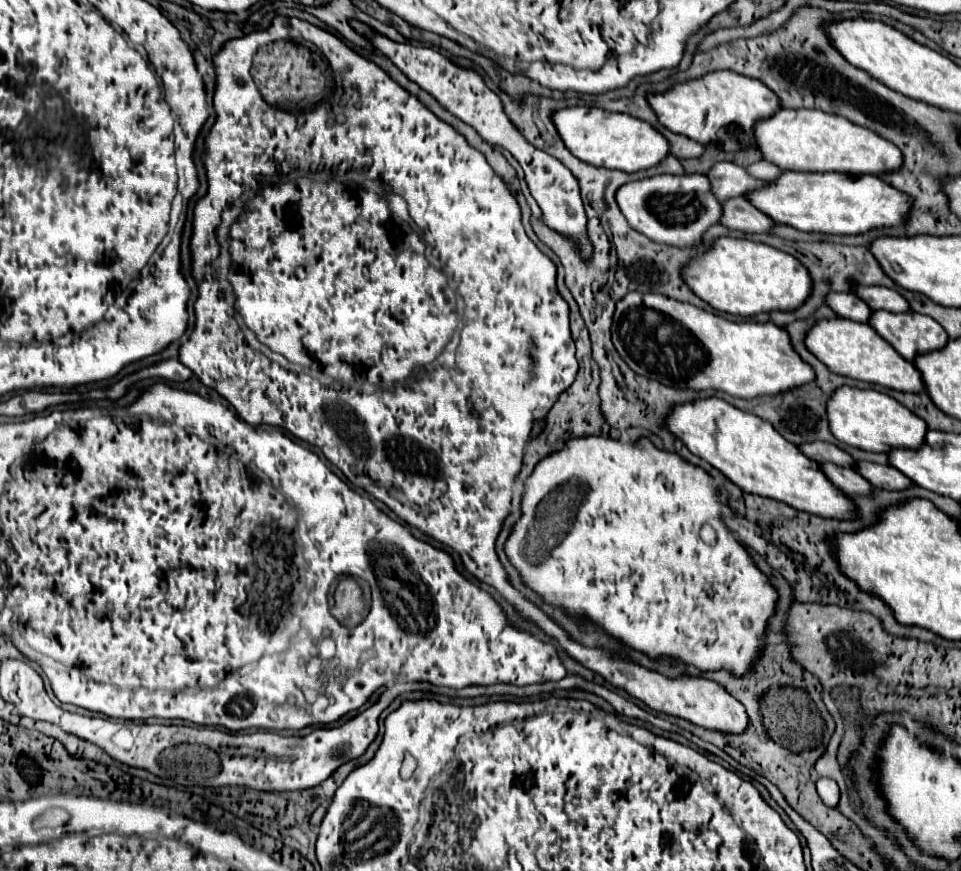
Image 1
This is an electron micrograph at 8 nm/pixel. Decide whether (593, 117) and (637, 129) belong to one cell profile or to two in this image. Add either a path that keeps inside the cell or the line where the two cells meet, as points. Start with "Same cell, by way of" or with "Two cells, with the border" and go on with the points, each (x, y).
Same cell, by way of (615, 128)

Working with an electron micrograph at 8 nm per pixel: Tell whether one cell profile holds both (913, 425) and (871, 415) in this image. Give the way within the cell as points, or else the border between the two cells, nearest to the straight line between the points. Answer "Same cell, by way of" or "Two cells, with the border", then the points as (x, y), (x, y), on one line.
Same cell, by way of (890, 417)

